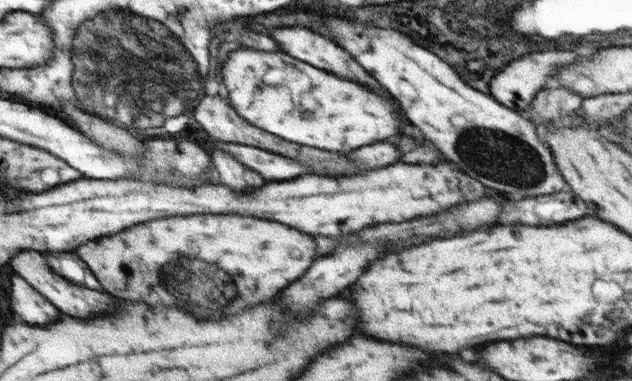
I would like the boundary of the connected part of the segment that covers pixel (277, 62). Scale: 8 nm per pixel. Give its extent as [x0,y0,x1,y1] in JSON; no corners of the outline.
[222,49,400,153]

